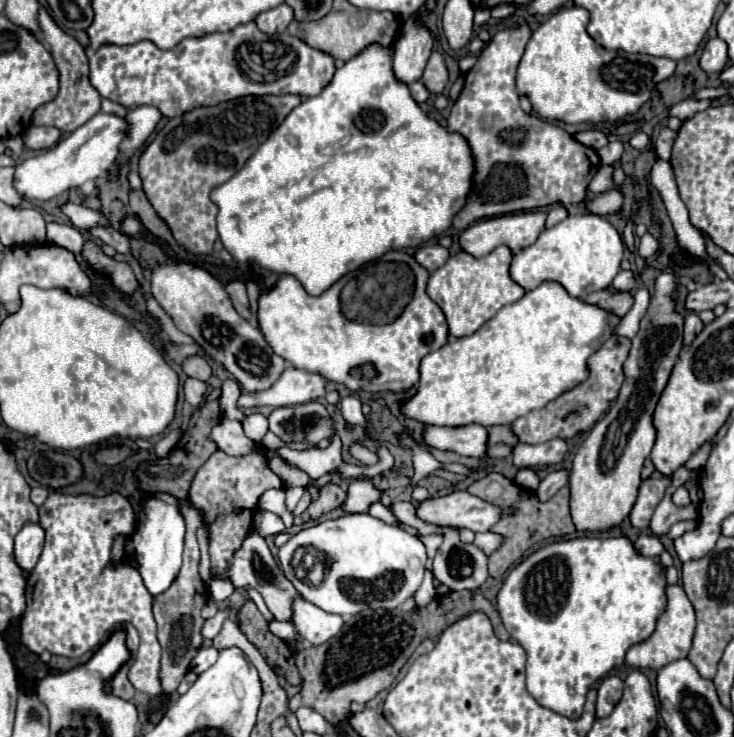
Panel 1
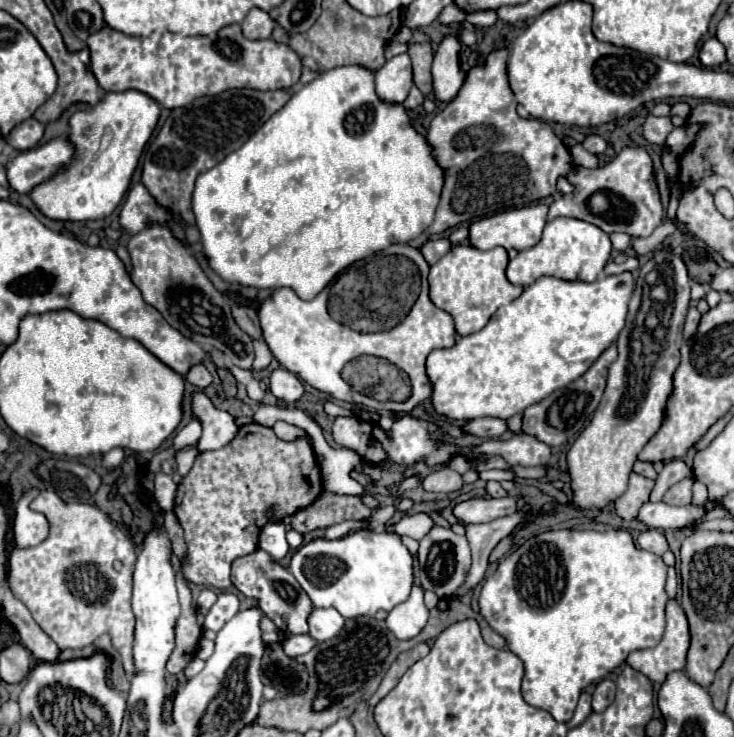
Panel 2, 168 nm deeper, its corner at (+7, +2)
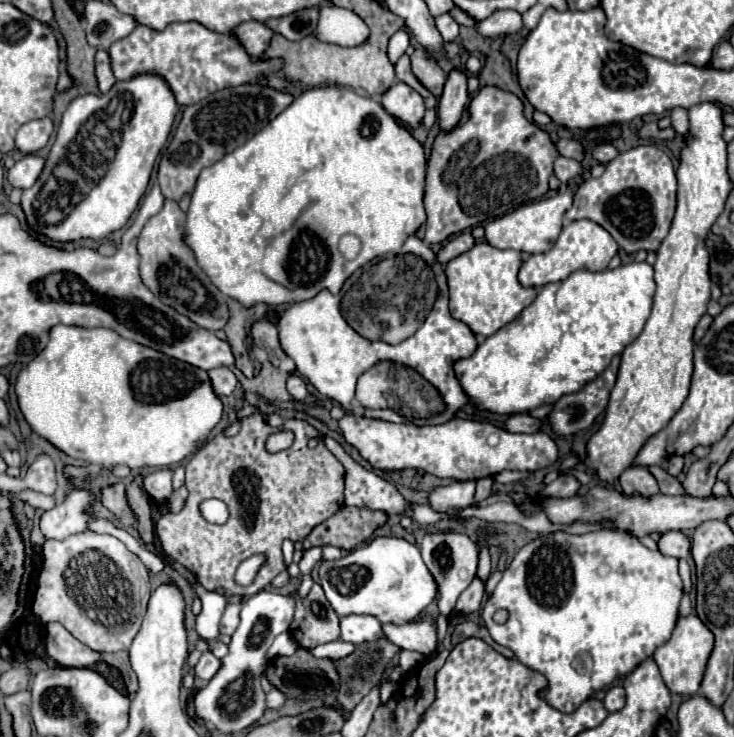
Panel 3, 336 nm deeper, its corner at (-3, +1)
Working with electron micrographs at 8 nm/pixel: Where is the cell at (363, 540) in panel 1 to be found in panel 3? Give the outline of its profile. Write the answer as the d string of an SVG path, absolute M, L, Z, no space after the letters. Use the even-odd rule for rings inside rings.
M375 537L341 559L321 561L319 583L339 617L351 613L373 615L381 623L393 625L405 625L419 619L419 615L433 603L439 589L423 563L417 545L397 537Z

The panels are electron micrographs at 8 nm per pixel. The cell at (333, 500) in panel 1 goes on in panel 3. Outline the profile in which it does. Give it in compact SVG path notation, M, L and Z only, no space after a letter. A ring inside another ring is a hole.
M343 507L339 513L317 525L311 535L303 541L303 547L323 547L333 545L345 551L351 551L363 543L367 543L375 529L387 523L387 515L369 509Z

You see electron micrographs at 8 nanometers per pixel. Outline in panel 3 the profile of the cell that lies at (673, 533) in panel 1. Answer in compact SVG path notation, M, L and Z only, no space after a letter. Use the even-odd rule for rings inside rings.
M631 465L619 475L619 485L625 495L655 495L659 493L655 477L649 473L647 467Z

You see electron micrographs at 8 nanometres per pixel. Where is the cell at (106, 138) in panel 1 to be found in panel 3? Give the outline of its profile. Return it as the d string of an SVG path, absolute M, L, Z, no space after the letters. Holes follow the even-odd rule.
M25 155L21 161L17 161L9 171L7 171L7 181L11 183L11 187L17 189L29 189L37 177L43 171L45 161L37 155Z

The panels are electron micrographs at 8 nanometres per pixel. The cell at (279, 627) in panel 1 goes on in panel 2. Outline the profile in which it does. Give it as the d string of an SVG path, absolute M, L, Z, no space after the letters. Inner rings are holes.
M301 634L301 636L285 636L285 638L281 640L281 646L283 646L283 650L285 650L287 656L295 658L295 656L299 656L299 654L309 652L309 650L315 646L315 640L309 638L307 634Z

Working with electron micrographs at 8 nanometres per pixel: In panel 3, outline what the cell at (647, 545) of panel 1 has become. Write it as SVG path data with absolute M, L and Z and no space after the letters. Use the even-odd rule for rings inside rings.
M669 531L665 535L661 535L659 539L659 551L663 555L669 555L669 557L677 557L677 559L687 559L689 553L691 553L691 541L685 533L681 531Z

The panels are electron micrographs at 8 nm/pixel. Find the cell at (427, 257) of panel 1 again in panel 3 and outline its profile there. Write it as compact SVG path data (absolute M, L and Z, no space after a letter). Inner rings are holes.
M463 231L463 233L459 233L457 237L449 239L449 241L441 247L441 251L437 253L437 261L439 261L441 265L447 265L453 257L457 257L457 255L469 251L473 245L475 245L475 239L473 239L471 231Z

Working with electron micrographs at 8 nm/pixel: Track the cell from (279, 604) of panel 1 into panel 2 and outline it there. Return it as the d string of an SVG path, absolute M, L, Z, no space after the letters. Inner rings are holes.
M255 548L249 556L241 556L231 568L233 586L247 598L257 600L257 606L277 624L283 634L307 634L307 616L311 614L311 600L301 590L293 574L281 564L273 562L263 548Z

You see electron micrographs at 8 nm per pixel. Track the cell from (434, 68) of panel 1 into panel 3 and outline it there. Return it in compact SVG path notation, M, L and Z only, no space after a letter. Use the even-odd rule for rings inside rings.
M419 47L419 49L413 51L413 55L411 55L411 71L413 71L413 75L419 79L419 83L423 87L427 87L437 99L441 97L447 77L441 71L441 67L427 57L425 49Z

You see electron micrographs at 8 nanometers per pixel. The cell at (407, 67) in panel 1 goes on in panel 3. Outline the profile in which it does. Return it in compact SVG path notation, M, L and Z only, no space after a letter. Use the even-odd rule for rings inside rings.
M397 83L393 85L385 95L383 95L383 107L387 113L391 113L399 123L409 125L413 129L417 129L423 121L423 97L413 91L409 85L405 83Z

